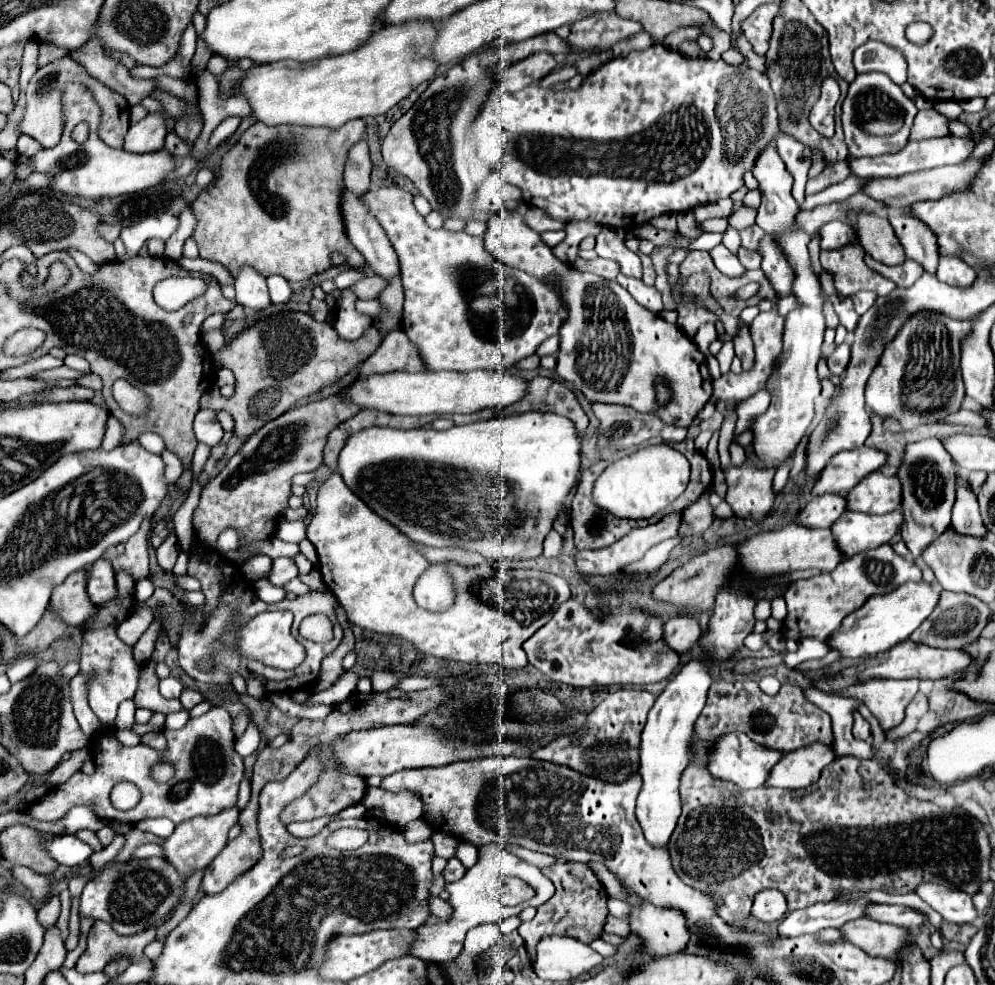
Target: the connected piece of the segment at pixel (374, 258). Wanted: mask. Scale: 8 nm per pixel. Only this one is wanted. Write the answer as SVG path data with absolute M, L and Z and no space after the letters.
M347 190L343 192L343 216L351 244L365 256L375 276L391 282L399 274L397 254L385 236L385 230L361 204L361 198Z

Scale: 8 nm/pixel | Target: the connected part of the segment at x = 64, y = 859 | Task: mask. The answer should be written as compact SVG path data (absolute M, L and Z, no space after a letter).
M59 834L59 836L51 836L51 838L45 838L43 840L43 848L47 850L47 854L65 864L65 866L75 866L73 862L83 864L89 860L89 856L93 854L93 848L81 840L77 840L75 836L71 834Z

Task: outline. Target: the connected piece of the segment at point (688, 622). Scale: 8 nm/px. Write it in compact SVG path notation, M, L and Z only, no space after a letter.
M677 614L663 626L665 644L677 654L685 654L701 636L701 626L691 614Z

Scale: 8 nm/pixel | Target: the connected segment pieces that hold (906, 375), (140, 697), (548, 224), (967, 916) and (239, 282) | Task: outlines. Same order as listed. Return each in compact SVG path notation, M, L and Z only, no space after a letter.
M915 312L903 324L899 336L883 348L883 356L879 356L879 364L867 380L867 406L879 416L897 418L903 430L933 424L941 416L957 412L965 396L959 372L959 344L967 332L971 332L971 318L951 320L939 312Z
M149 660L141 666L141 676L139 676L139 688L137 688L137 700L139 708L147 708L153 712L161 712L161 714L171 714L171 712L179 712L183 706L179 700L167 700L159 694L159 678L155 674L155 662Z
M527 206L525 210L515 210L515 212L521 212L527 218L527 224L531 224L531 228L539 234L549 232L549 230L565 230L565 226L567 226L567 222L555 220L553 216L547 216L547 212L539 210L539 208Z
M923 882L923 884L919 884L919 888L915 892L933 910L937 910L943 916L943 920L947 920L947 922L965 924L965 922L973 922L977 918L971 896L967 892L951 890L947 886L935 884L935 882Z
M245 266L235 278L235 292L237 292L237 303L244 307L263 310L271 304L265 288L265 278L249 266Z

